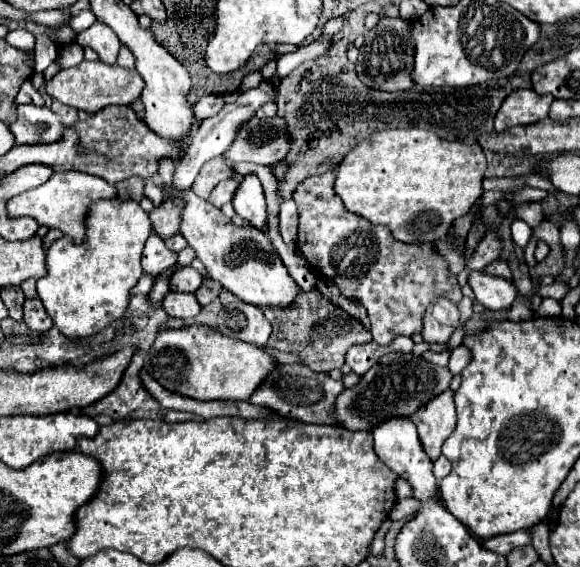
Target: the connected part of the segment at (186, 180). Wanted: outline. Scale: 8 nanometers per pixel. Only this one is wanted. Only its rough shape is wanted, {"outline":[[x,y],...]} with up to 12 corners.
{"outline":[[263,78],[257,88],[225,104],[217,116],[193,130],[173,188],[191,188],[205,162],[231,146],[241,122],[265,102],[277,86]]}

